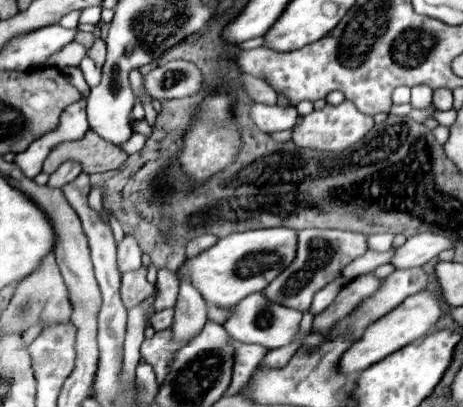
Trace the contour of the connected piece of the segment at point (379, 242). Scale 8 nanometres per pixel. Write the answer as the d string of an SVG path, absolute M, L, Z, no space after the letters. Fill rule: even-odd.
M392 233L372 235L372 237L368 237L368 249L372 249L372 251L388 251L392 247L392 241L394 241Z

